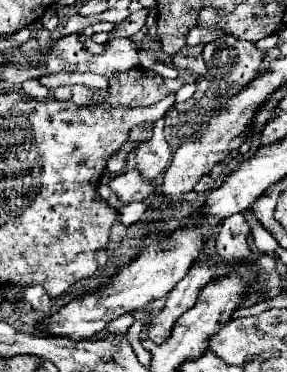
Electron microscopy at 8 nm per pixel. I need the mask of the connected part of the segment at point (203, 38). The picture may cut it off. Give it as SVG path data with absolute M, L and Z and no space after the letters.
M194 28L190 34L186 34L186 46L198 46L198 44L208 44L208 42L214 42L216 38L220 38L224 32L220 30L212 30L212 28L206 28L206 30L198 30Z

